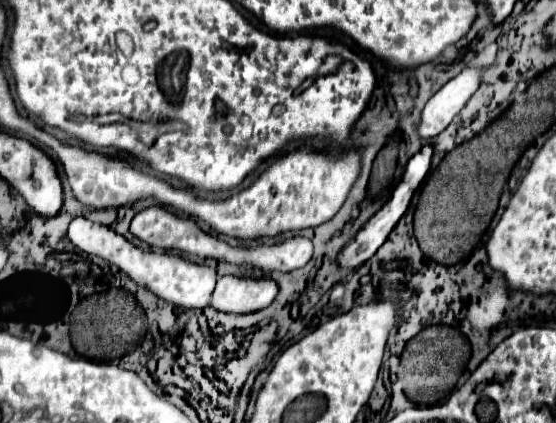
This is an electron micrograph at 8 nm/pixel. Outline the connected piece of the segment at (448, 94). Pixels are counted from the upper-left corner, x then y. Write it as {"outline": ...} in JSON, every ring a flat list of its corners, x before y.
{"outline":[[467,65,457,77,445,83,425,105,423,119,419,125,419,135,423,139,437,137,459,111,467,105,473,93,479,89,483,69,475,65]]}

